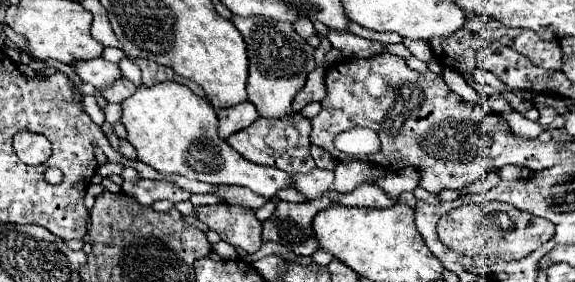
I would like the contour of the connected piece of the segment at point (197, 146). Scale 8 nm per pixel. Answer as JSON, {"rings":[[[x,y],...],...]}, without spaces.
{"rings":[[[175,81],[157,83],[153,87],[137,87],[137,91],[121,103],[121,111],[121,123],[127,129],[127,141],[137,151],[137,159],[163,175],[177,173],[205,183],[243,185],[267,199],[271,199],[277,191],[287,189],[291,183],[295,183],[295,189],[309,199],[321,197],[331,189],[333,171],[315,167],[303,175],[289,175],[275,167],[245,161],[227,141],[219,139],[219,119],[215,109],[189,87]]]}

